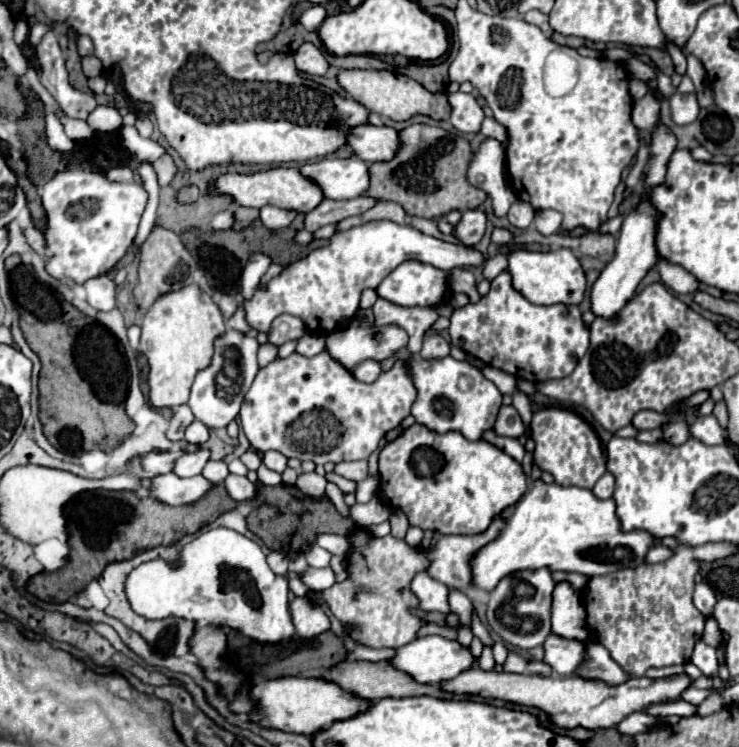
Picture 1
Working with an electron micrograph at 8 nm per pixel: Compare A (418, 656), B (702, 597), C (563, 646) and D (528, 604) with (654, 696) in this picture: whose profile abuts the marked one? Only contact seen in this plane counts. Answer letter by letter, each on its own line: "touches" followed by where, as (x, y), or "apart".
A: touches (455, 677)
B: apart
C: touches (561, 676)
D: apart

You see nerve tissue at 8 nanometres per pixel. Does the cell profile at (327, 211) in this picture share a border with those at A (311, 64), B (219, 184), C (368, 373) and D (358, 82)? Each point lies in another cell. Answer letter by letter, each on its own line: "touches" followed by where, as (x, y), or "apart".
A: apart
B: touches (313, 207)
C: apart
D: apart

